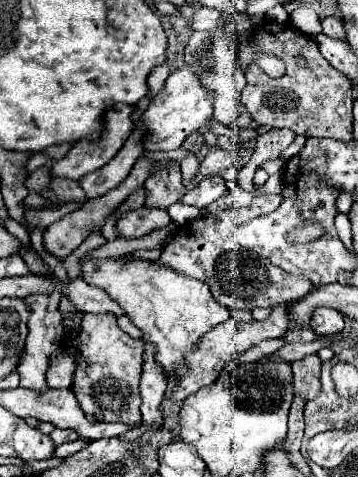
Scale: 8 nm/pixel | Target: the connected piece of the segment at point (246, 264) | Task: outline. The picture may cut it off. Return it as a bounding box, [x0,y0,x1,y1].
[158,195,312,311]

